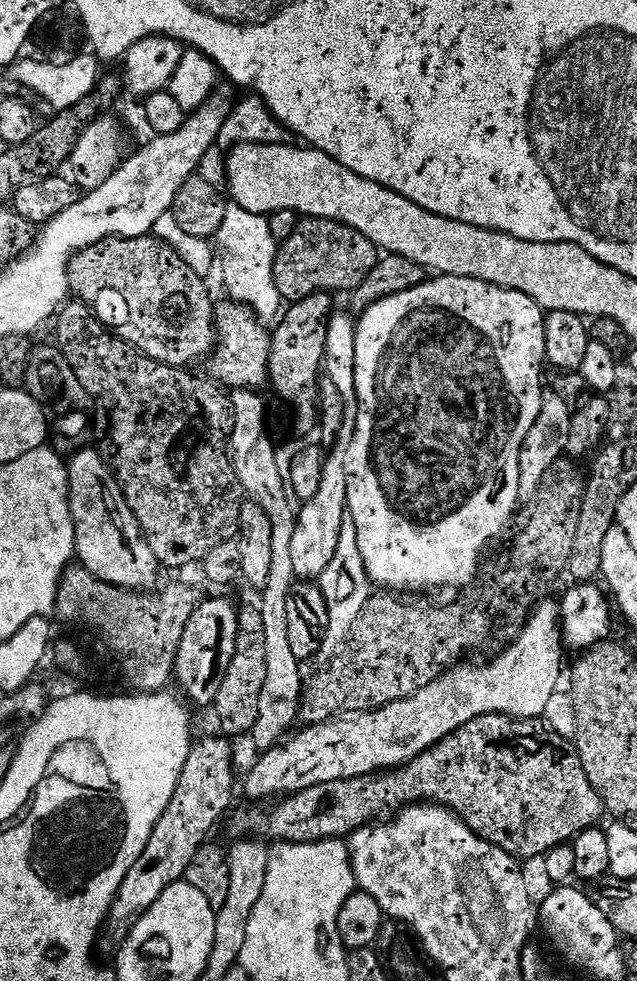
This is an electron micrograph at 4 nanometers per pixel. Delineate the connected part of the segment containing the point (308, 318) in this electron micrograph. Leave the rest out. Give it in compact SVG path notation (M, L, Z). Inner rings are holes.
M315 292L306 298L287 305L286 311L279 317L274 331L271 333L272 349L268 359L268 379L270 388L273 388L290 407L296 411L296 428L300 432L316 432L318 419L318 401L320 398L320 385L318 381L322 376L324 367L324 351L326 350L326 334L328 333L328 319L334 311L333 297L326 292Z

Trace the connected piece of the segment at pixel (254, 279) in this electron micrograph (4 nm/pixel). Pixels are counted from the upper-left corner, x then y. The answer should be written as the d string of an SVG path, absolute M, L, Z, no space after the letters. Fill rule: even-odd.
M236 208L234 212L234 220L236 216L236 248L232 248L228 252L228 292L233 301L237 304L244 305L245 308L256 313L261 321L275 321L282 312L282 301L278 290L274 286L271 275L265 270L271 269L273 257L269 255L267 244L270 244L268 235L268 221L263 216L255 216L252 212L247 212L241 208Z

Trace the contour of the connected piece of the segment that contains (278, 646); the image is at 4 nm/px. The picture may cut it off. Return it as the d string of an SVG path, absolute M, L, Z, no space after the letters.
M250 390L231 393L233 429L229 437L229 451L245 495L261 506L272 525L270 578L258 601L262 630L266 634L266 686L262 686L262 699L258 702L258 722L254 722L250 733L250 740L256 743L257 753L263 754L277 747L293 731L292 723L297 723L302 695L302 661L294 658L294 653L290 651L290 638L286 634L286 602L290 598L292 585L298 580L291 561L291 539L297 515L284 490L286 479L279 471L277 449L268 442L262 442L266 430L266 406L259 396L259 393Z

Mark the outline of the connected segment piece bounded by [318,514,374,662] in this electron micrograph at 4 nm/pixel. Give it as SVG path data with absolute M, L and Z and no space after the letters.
M350 514L343 516L342 535L338 537L338 551L334 553L330 566L326 567L325 572L319 576L318 583L326 598L328 611L328 629L320 647L319 659L327 662L344 647L349 634L352 633L354 622L358 622L358 618L364 612L366 602L372 597L374 591L374 585L366 574L362 550L358 550L358 530Z

